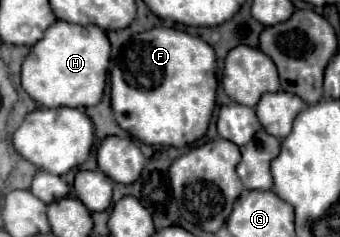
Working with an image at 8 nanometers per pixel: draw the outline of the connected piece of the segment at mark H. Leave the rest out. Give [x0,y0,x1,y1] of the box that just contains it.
[22,21,110,107]

